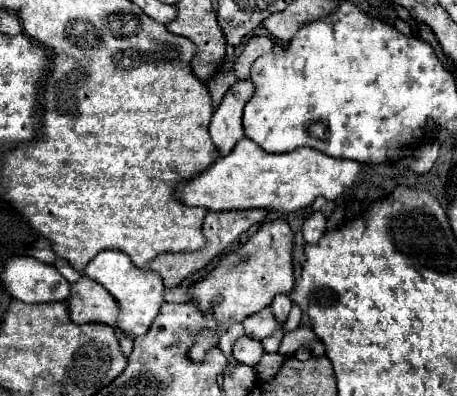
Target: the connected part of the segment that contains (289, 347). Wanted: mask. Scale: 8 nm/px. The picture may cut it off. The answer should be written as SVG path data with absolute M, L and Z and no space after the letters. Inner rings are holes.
M308 326L304 328L298 327L294 331L286 333L278 352L283 357L288 358L300 347L309 349L314 357L325 355L324 345L316 338L315 334Z

